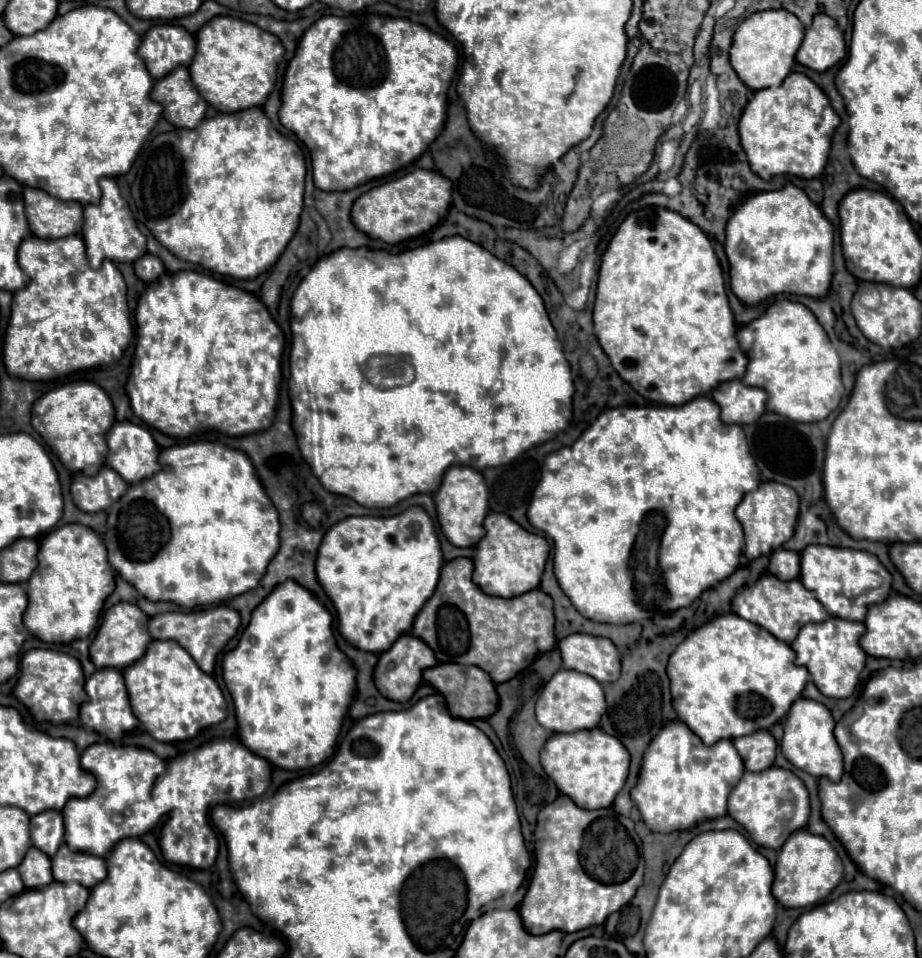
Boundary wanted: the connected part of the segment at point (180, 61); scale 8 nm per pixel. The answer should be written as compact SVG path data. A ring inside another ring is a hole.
M153 25L139 47L139 57L145 61L155 79L165 77L179 65L189 65L195 55L195 37L179 25Z

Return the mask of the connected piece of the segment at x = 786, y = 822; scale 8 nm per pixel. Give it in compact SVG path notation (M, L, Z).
M769 767L761 773L745 771L741 781L731 789L729 795L729 815L745 827L757 845L779 849L789 833L803 829L809 817L809 793L803 781L789 769Z

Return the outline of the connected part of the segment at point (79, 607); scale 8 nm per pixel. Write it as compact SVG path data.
M79 523L61 525L43 537L37 559L39 565L27 581L29 605L23 617L25 627L45 643L71 643L75 639L85 639L97 627L103 603L115 589L115 571L107 561L103 539L91 527Z

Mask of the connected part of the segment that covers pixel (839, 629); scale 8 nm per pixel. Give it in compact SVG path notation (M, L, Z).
M829 617L827 621L805 625L799 631L797 639L791 643L793 651L797 653L797 659L795 659L797 665L807 667L813 683L823 695L843 699L855 691L859 673L865 667L865 657L867 657L865 651L859 647L859 637L863 633L865 633L865 625L859 621Z

